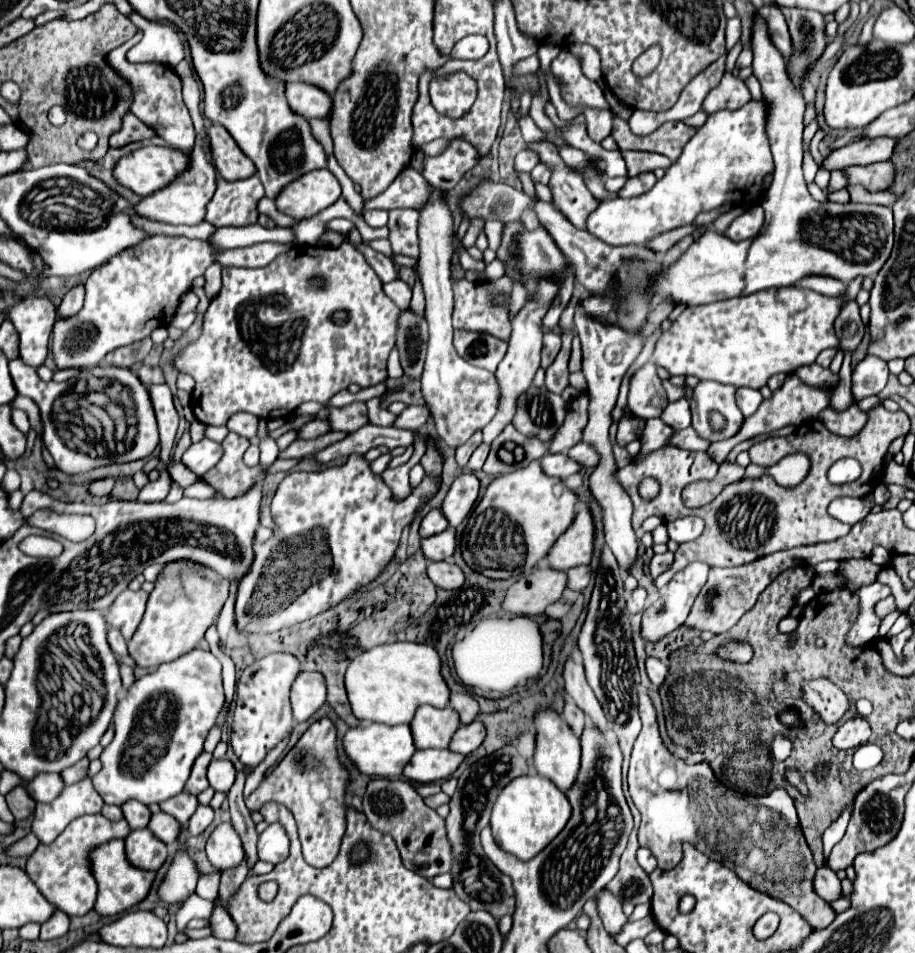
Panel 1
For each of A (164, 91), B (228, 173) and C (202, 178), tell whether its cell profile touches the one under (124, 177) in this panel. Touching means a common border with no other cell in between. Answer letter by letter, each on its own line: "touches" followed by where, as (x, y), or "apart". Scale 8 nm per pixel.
A: touches (176, 149)
B: apart
C: touches (171, 179)

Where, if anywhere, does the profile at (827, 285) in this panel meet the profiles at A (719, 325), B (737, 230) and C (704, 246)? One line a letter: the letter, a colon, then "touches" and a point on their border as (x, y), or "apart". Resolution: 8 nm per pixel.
A: touches (823, 293)
B: apart
C: touches (823, 275)

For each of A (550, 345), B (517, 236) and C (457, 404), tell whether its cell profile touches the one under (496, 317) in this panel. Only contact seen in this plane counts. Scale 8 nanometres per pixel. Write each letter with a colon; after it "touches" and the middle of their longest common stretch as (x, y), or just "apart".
A: apart
B: touches (508, 278)
C: touches (453, 304)

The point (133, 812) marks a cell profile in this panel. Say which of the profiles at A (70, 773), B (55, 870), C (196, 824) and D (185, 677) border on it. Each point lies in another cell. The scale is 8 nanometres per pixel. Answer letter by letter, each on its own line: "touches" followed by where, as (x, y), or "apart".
A: apart
B: touches (127, 824)
C: apart
D: touches (133, 799)

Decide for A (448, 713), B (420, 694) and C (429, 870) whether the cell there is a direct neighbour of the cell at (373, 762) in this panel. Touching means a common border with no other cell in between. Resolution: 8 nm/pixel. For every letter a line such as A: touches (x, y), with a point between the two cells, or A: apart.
A: touches (411, 737)
B: touches (394, 725)
C: touches (392, 778)

